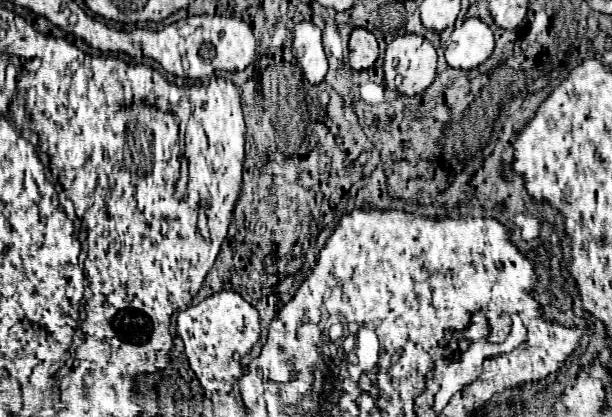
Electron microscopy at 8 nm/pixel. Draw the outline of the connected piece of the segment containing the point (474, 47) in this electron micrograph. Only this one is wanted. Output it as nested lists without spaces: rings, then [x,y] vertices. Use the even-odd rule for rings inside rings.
[[[466,18],[446,42],[446,62],[452,68],[472,70],[480,66],[494,50],[492,30],[478,18]]]

